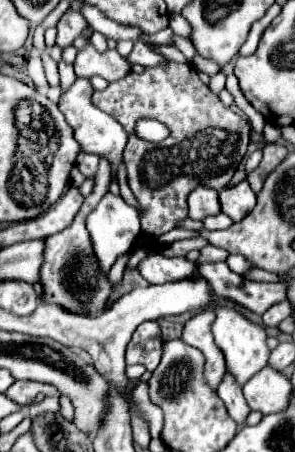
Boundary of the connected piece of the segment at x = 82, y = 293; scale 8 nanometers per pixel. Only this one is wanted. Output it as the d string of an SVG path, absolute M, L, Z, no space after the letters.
M99 156L99 166L93 176L93 192L85 198L81 210L77 212L77 218L67 226L65 230L53 234L47 238L47 248L45 248L45 266L41 268L41 282L43 282L43 300L45 302L55 302L63 306L65 310L77 312L77 314L93 314L101 310L111 294L111 284L105 274L97 268L97 260L91 250L91 240L89 232L85 228L85 218L87 214L97 206L101 196L109 190L109 180L111 180L111 166L105 158Z

